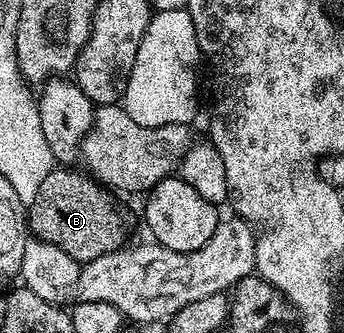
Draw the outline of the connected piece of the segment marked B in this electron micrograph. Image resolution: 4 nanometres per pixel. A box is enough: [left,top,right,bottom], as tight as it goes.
[26,168,125,264]

